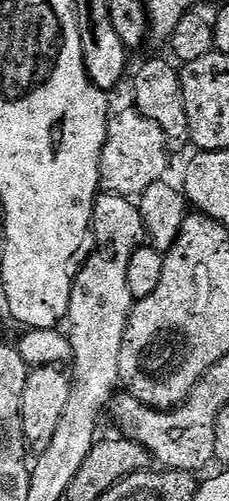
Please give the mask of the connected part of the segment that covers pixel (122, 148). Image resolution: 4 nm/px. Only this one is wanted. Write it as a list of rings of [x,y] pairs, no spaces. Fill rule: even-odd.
[[[128,106],[113,115],[108,122],[108,133],[100,163],[100,192],[110,196],[139,198],[150,186],[161,183],[168,172],[170,141],[158,122],[150,122],[135,107]]]

